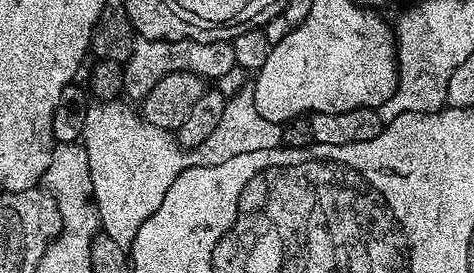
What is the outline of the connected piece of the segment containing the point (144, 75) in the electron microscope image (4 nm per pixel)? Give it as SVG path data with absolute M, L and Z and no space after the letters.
M135 39L132 54L124 65L123 93L131 101L141 102L156 82L173 71L191 71L192 74L201 76L206 82L216 82L228 70L236 66L234 45L229 40L218 42L200 42L196 40L143 40Z

